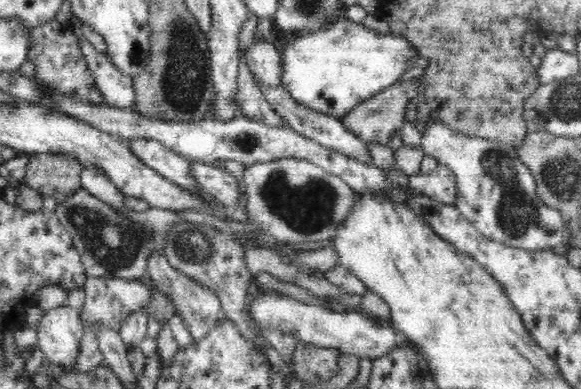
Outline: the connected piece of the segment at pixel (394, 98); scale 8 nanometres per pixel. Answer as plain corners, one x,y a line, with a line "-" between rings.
421,76
418,79
414,78
395,83
393,86
383,89
381,92
367,98
367,100
360,102
341,120
345,123
345,127
357,135
361,141
366,143
369,140
375,140
381,144
387,144
393,138
393,133
401,130
409,100
415,98
421,90
423,90
423,79
421,79

